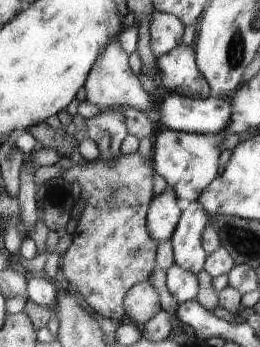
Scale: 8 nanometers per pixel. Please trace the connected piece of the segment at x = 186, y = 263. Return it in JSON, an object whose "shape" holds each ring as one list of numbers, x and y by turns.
{"shape":[[198,200,192,201,181,214,176,232,169,238,174,262,195,275,205,268,205,261,208,260,208,254,203,246,203,234,207,226,207,212]]}

